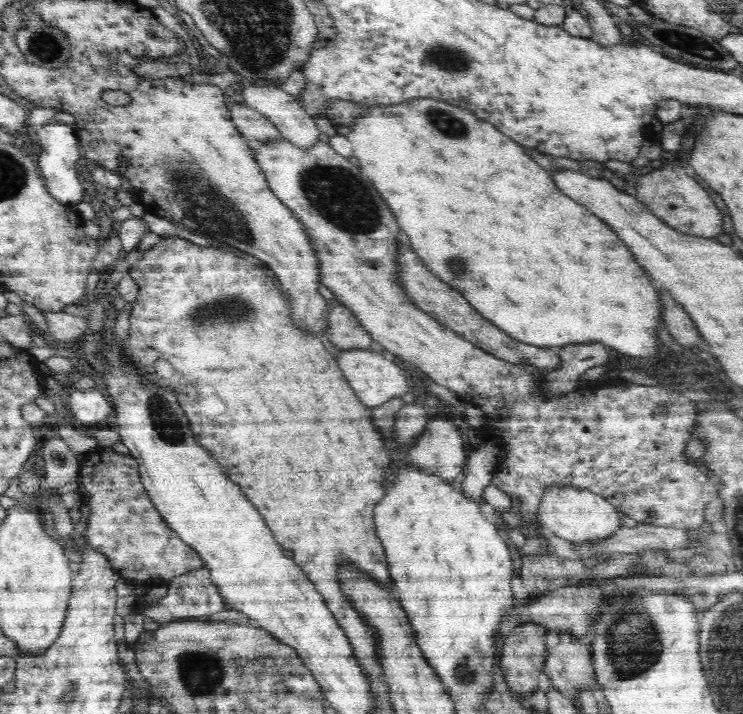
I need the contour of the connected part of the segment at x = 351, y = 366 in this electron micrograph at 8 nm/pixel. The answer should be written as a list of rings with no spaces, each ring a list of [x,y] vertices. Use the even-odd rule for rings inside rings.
[[[369,349],[343,350],[337,356],[337,362],[349,387],[355,392],[357,399],[368,407],[368,410],[392,398],[402,397],[409,390],[402,368],[394,361],[387,360],[380,352],[372,352]]]

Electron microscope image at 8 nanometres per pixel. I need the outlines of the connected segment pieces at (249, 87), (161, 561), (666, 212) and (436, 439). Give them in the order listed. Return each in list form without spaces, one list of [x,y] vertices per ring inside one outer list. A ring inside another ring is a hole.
[[[253,83],[235,84],[234,87],[244,97],[244,102],[254,110],[261,112],[270,122],[272,122],[284,138],[291,140],[292,144],[299,145],[300,148],[312,148],[312,144],[316,144],[320,130],[314,123],[313,117],[310,116],[302,105],[282,89],[278,89],[276,85],[256,85]]]
[[[95,448],[80,461],[79,478],[84,490],[81,502],[90,508],[84,538],[92,548],[104,553],[120,578],[135,584],[142,592],[154,578],[169,582],[205,566],[202,557],[171,530],[156,510],[144,490],[138,463],[131,456],[123,456],[112,448]]]
[[[664,166],[640,176],[636,180],[636,198],[642,201],[669,227],[692,236],[714,238],[722,232],[722,214],[714,206],[710,194],[690,178],[680,166]]]
[[[434,418],[422,431],[418,444],[409,449],[407,460],[415,468],[443,476],[444,480],[461,478],[467,461],[460,430],[450,420]]]

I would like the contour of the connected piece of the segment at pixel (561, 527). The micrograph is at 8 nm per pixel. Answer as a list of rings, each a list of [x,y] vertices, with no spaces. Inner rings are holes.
[[[549,485],[540,498],[537,518],[547,534],[564,538],[571,544],[596,544],[610,538],[622,525],[621,514],[603,496],[598,496],[586,488],[571,485]]]

